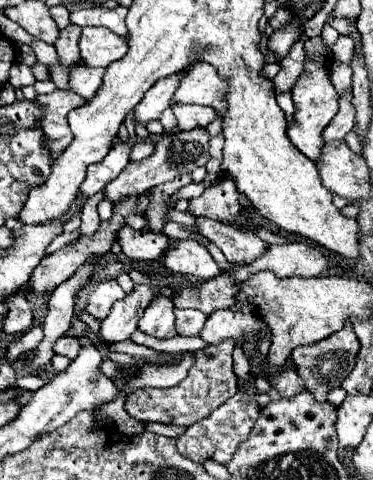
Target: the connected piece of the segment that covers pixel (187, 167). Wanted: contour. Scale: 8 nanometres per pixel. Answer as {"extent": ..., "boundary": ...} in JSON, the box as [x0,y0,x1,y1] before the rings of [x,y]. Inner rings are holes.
{"extent":[104,128,210,204],"boundary":[[[196,128],[196,130],[190,130],[190,132],[174,132],[174,134],[162,136],[160,142],[156,144],[156,150],[154,150],[152,156],[148,156],[146,160],[140,160],[140,162],[130,162],[118,174],[118,178],[114,178],[104,188],[106,200],[110,200],[112,204],[118,204],[120,200],[126,200],[128,196],[140,196],[142,192],[148,192],[150,188],[154,188],[156,184],[170,182],[180,174],[190,174],[194,168],[204,166],[210,158],[208,140],[210,140],[210,136],[204,128]]]}

